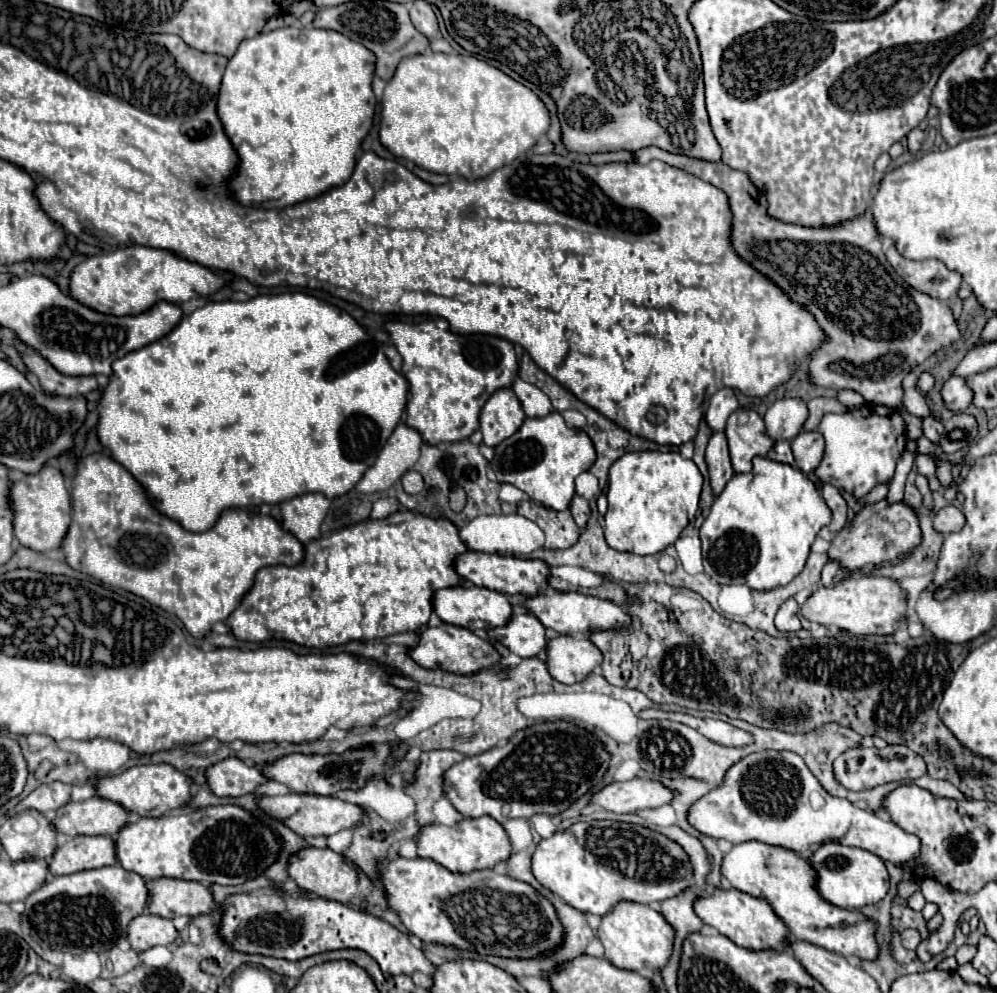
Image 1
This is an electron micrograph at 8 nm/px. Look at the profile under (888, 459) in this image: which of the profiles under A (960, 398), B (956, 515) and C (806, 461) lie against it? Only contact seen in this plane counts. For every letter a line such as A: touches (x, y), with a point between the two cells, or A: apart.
A: apart
B: apart
C: touches (824, 448)

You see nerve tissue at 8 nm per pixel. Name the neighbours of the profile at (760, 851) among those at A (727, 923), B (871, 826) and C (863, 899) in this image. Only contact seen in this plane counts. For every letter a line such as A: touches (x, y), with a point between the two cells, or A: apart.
A: touches (768, 903)
B: touches (773, 845)
C: touches (822, 895)

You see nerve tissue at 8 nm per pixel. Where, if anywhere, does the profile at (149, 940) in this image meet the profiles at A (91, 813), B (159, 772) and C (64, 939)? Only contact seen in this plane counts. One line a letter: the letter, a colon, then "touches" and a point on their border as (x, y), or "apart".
A: apart
B: apart
C: touches (130, 922)

